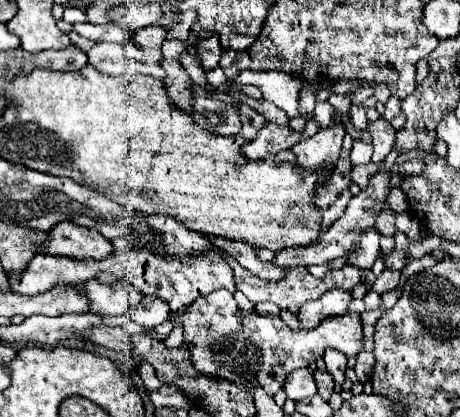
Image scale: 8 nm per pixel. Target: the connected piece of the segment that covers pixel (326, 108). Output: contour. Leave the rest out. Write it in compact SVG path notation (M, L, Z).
M319 102L315 106L315 120L325 128L325 126L335 126L335 112L333 112L333 106L329 102Z

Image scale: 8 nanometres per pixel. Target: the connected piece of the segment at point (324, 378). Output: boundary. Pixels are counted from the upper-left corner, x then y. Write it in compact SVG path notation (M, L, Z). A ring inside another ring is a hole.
M315 370L315 380L317 380L319 396L323 400L329 400L329 396L333 394L333 378L331 378L331 374L325 372L325 370Z

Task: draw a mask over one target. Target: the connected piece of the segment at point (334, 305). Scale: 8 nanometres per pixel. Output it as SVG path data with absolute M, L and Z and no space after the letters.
M341 288L327 290L321 298L305 302L301 306L297 318L299 326L305 330L291 330L287 324L283 324L279 316L263 316L257 312L241 314L229 290L215 290L207 296L197 298L179 318L173 316L173 322L177 324L179 320L185 328L185 342L195 344L191 350L191 358L203 374L217 374L217 378L241 382L243 386L247 386L247 390L251 390L253 384L259 382L259 386L269 396L275 396L289 372L313 364L317 358L323 356L327 348L335 348L347 358L357 356L363 350L365 336L361 314L347 312L349 302L349 292Z

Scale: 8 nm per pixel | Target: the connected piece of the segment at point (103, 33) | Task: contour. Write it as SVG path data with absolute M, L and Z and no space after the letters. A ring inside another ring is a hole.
M73 24L73 30L85 38L91 38L95 42L125 42L131 38L127 30L123 30L119 24Z

